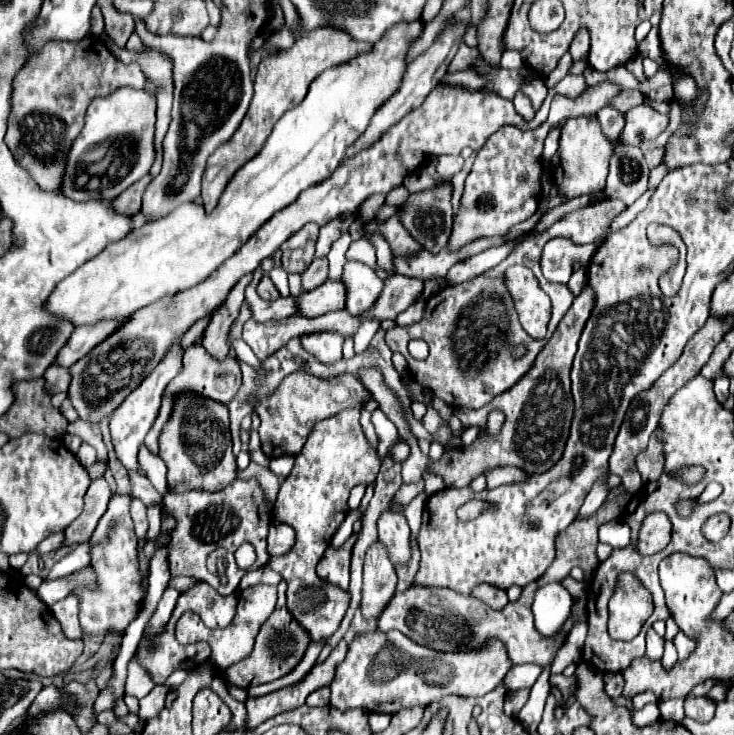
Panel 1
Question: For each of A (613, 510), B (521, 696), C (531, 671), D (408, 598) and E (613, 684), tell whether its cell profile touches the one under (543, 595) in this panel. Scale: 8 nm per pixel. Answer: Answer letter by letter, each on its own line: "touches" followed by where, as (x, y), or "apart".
A: touches (548, 583)
B: apart
C: apart
D: touches (534, 619)
E: apart

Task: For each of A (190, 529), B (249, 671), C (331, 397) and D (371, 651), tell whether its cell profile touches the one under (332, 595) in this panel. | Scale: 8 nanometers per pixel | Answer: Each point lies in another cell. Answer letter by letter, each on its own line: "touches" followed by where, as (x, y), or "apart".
A: touches (266, 537)
B: touches (291, 614)
C: touches (324, 419)
D: apart

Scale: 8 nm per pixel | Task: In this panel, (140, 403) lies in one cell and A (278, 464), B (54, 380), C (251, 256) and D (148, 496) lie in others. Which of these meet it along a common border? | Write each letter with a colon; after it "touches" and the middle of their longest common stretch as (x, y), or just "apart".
A: apart
B: apart
C: touches (143, 380)
D: touches (134, 469)

